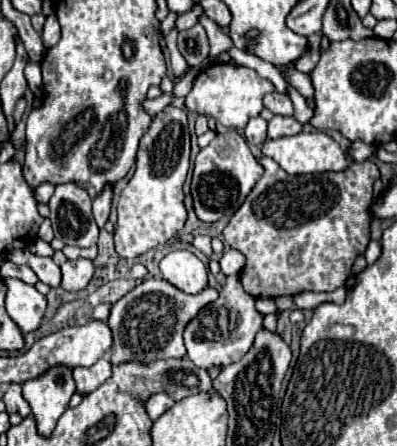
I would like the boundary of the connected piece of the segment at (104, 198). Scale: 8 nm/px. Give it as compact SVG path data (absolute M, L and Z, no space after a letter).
M105 186L105 190L101 190L101 194L97 194L97 198L93 198L93 216L95 216L95 222L99 228L103 228L109 218L111 198L113 198L113 186Z

